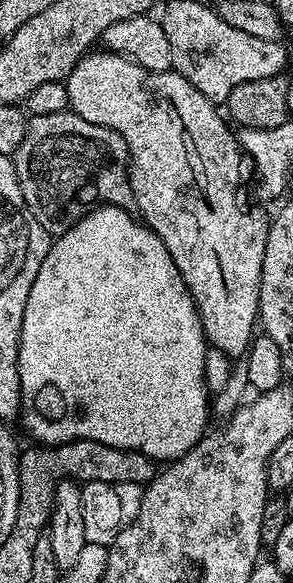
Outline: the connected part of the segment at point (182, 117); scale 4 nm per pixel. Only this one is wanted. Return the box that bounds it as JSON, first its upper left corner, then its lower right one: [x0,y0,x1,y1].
[66,49,270,357]

